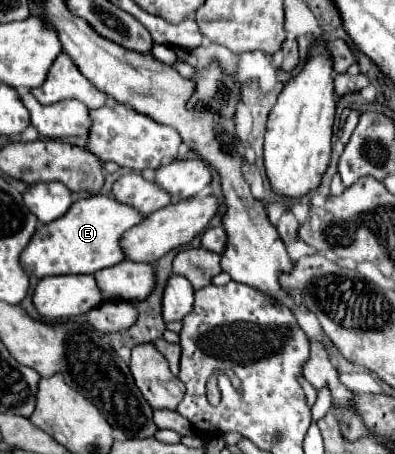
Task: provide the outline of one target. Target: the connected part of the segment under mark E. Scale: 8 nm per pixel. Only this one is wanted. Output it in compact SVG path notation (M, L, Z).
M91 195L87 199L79 199L63 217L37 227L19 261L27 273L39 279L55 275L55 271L85 271L83 275L91 275L103 267L123 261L119 239L141 219L141 213L135 213L135 209L115 201L109 195Z

